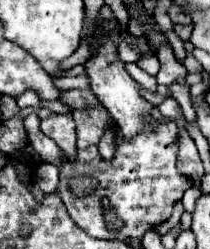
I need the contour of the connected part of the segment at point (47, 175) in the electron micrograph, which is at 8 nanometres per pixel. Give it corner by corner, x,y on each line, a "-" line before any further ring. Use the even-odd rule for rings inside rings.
43,163
36,171
40,189
50,194
54,192
59,183
59,169
50,163

